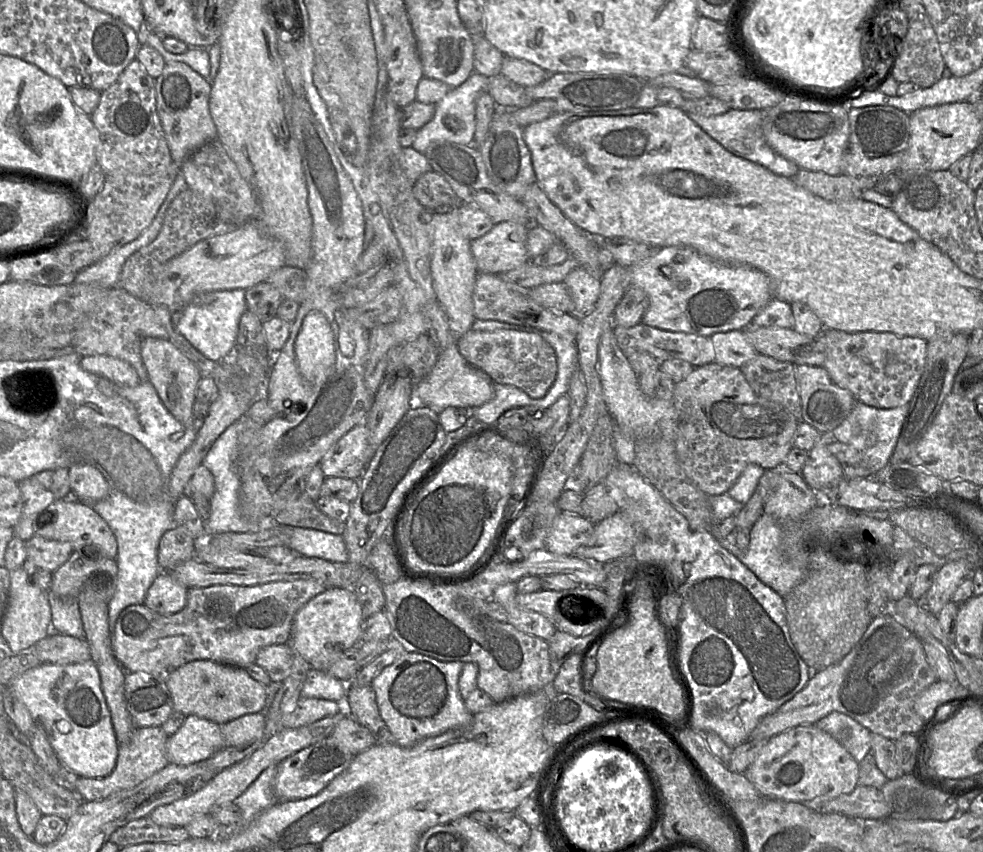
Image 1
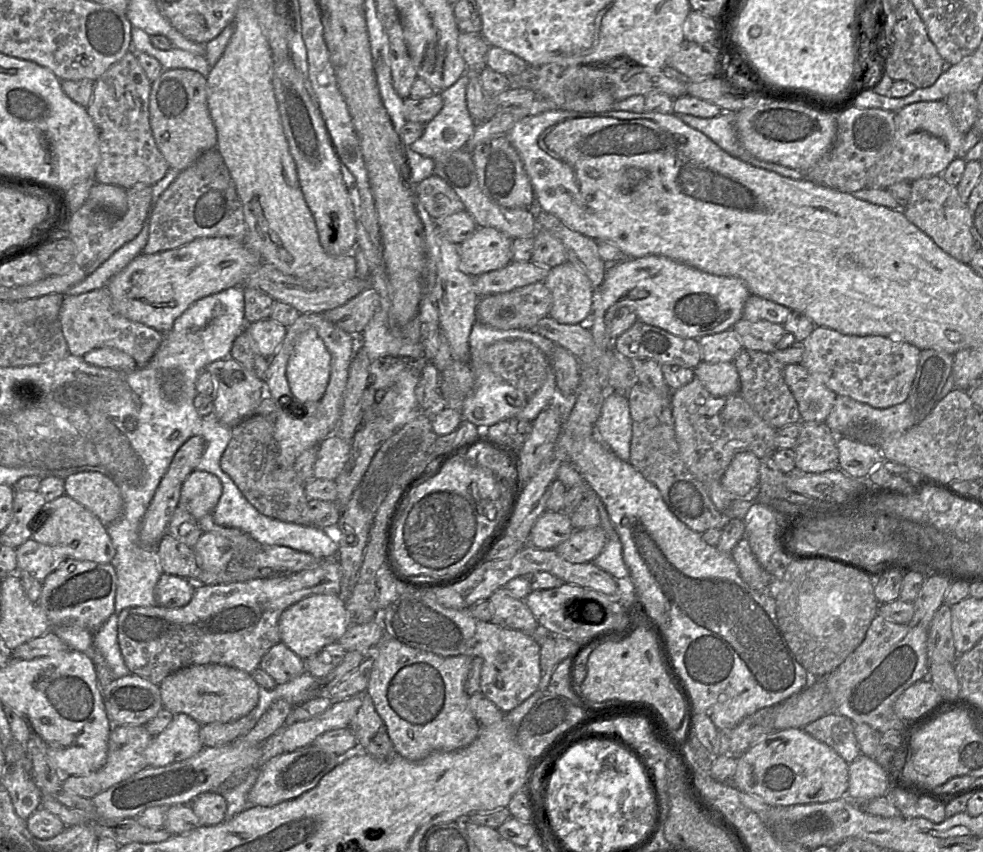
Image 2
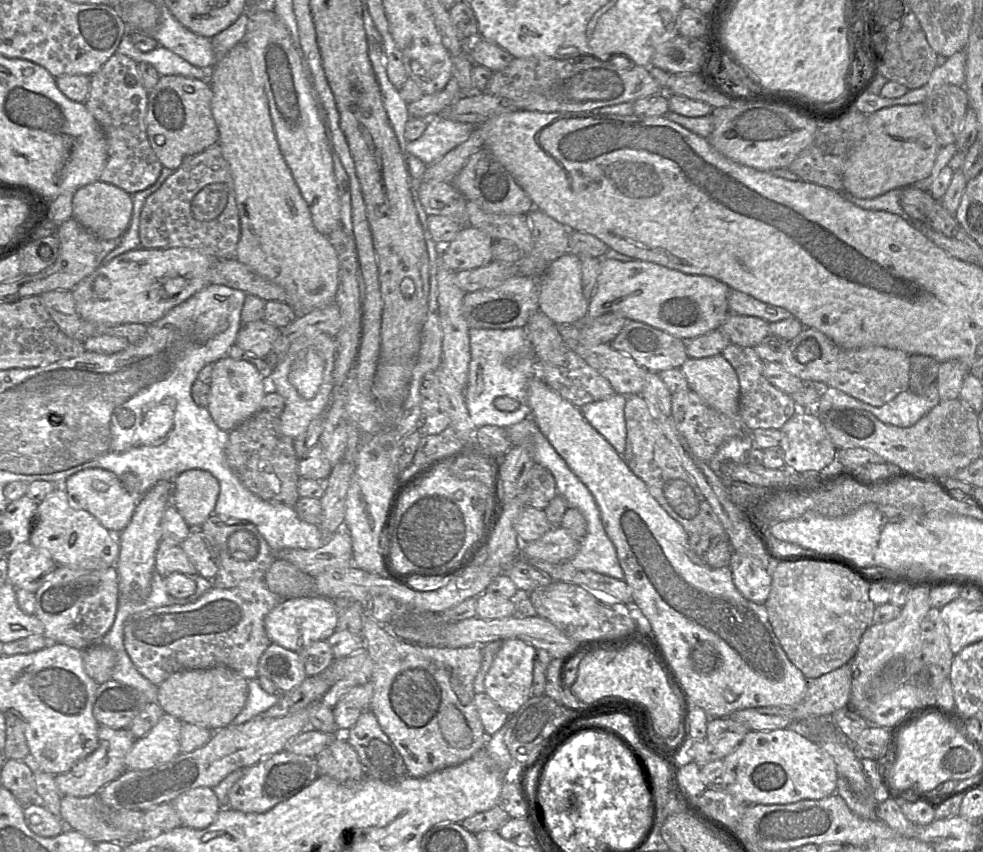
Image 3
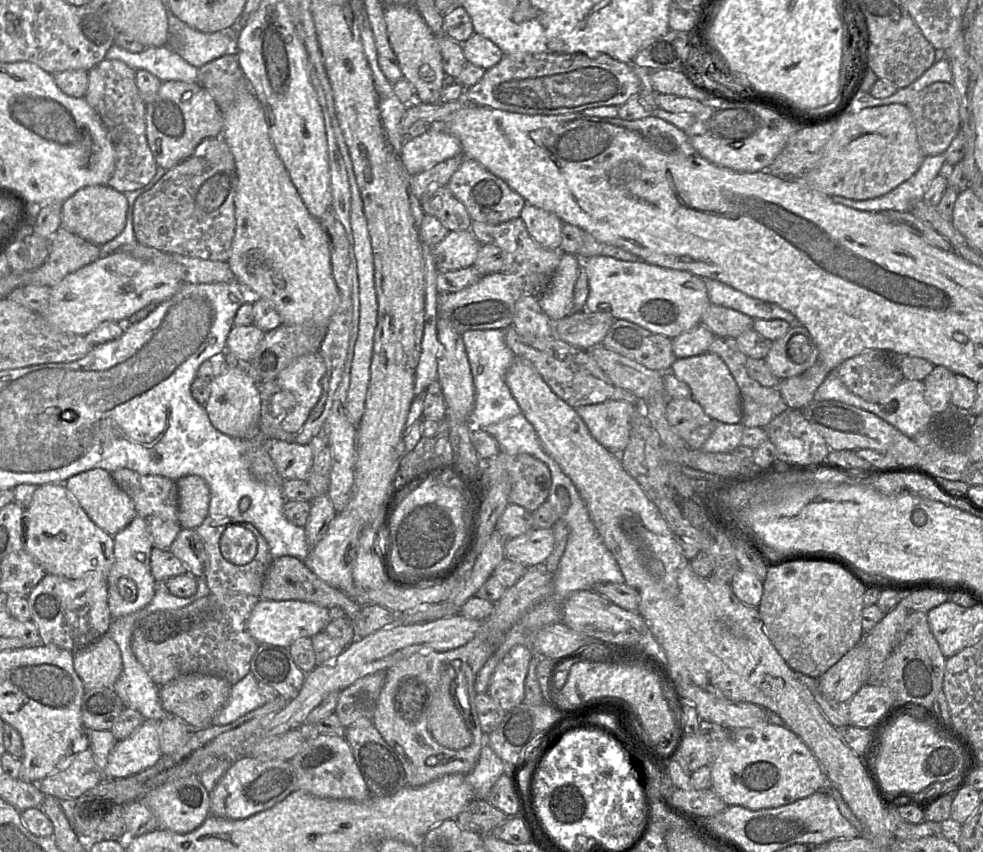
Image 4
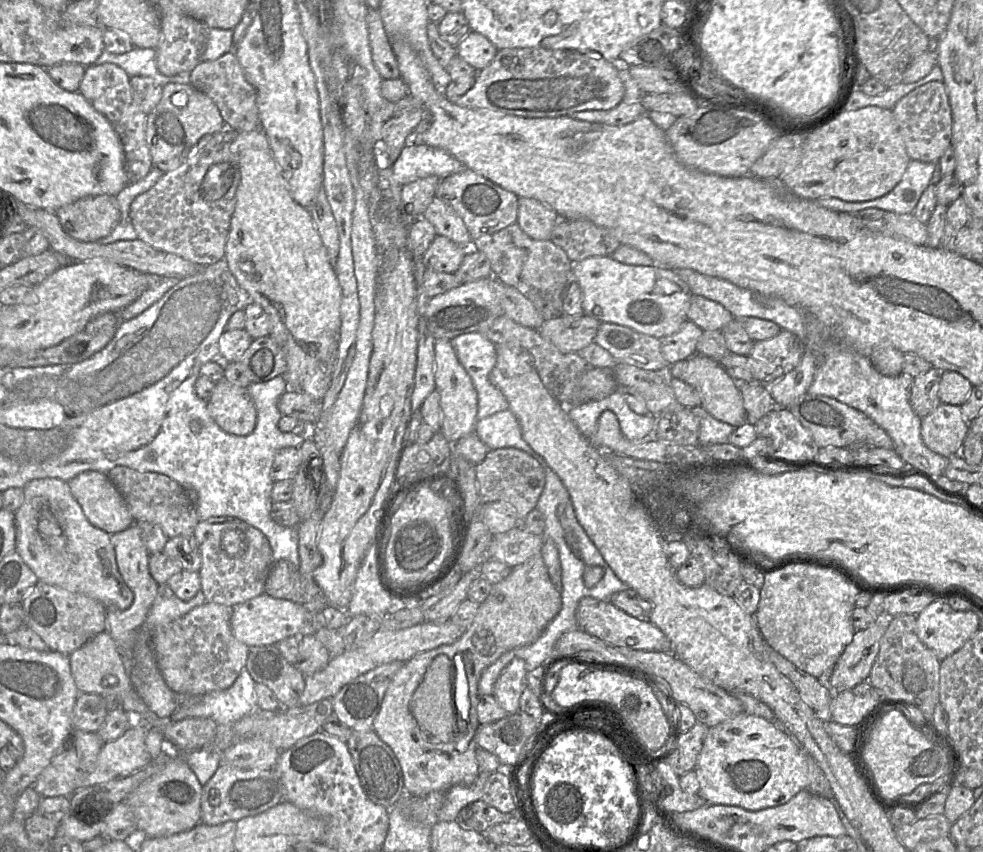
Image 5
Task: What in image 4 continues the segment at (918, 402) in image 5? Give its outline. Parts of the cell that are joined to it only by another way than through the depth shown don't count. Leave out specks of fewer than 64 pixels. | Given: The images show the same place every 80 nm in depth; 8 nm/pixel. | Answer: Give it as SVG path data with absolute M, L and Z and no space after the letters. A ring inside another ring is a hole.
M935 366L923 380L924 397L934 415L940 414L950 407L955 375L944 366Z

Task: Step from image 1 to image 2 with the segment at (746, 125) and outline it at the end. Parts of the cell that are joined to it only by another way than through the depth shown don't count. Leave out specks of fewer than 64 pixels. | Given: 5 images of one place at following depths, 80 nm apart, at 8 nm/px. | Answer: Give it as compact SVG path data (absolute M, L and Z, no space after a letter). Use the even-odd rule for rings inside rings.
M722 112L712 118L676 114L685 124L702 132L729 155L752 166L775 172L793 180L804 178L804 172L779 164L762 161L749 153L739 140L736 132L736 113Z

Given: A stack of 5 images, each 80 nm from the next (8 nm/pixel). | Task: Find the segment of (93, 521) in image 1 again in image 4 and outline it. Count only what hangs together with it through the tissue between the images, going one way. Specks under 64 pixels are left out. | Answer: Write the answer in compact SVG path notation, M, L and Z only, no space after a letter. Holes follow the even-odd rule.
M63 484L38 486L31 503L25 509L23 522L23 548L46 574L77 579L96 571L108 577L114 563L114 538L90 519Z

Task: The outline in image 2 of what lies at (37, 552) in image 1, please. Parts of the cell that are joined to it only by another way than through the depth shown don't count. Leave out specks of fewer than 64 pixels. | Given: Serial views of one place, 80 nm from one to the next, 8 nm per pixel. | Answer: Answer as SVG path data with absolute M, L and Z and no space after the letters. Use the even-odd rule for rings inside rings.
M32 538L16 548L16 557L17 573L25 571L40 582L66 560L60 549L41 544Z

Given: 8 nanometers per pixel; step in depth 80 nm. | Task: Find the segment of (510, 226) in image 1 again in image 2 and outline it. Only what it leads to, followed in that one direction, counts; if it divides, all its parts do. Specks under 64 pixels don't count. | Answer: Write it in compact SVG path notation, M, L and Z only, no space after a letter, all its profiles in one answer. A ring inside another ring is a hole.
M478 227L468 239L458 244L460 269L464 273L475 277L506 266L513 261L512 240L495 228Z

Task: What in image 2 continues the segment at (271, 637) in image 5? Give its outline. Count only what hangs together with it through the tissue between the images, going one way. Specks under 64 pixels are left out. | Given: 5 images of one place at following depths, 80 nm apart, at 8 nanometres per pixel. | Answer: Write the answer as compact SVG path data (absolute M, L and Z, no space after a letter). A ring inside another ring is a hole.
M314 594L283 611L279 619L280 642L304 660L324 646L338 642L350 625L345 602L338 594Z

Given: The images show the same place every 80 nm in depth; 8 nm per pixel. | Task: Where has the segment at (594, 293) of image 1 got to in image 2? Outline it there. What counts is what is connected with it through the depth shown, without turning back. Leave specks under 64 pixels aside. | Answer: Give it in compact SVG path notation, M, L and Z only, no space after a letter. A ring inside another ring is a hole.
M567 260L550 268L543 284L552 295L550 317L562 324L588 320L596 289L574 264Z

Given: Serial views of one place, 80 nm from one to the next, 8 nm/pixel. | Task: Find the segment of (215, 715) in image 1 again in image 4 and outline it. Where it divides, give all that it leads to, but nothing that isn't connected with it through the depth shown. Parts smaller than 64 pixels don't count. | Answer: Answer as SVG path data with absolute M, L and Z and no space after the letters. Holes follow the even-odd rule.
M185 674L159 686L159 699L163 709L170 716L182 718L194 729L206 729L213 724L215 715L225 704L231 686L228 681L218 676Z

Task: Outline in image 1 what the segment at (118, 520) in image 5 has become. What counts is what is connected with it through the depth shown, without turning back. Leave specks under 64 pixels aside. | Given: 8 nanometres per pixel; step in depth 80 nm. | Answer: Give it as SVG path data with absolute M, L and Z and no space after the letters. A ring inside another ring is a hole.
M73 465L69 468L71 496L81 502L102 500L109 494L109 484L102 473L90 465Z

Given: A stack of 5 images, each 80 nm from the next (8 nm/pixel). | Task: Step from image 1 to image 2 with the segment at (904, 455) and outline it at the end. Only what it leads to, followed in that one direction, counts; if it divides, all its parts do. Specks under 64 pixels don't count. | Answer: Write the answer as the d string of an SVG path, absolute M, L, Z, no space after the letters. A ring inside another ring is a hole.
M926 349L920 352L917 372L912 383L909 403L915 424L922 422L942 399L941 392L951 377L953 355Z

